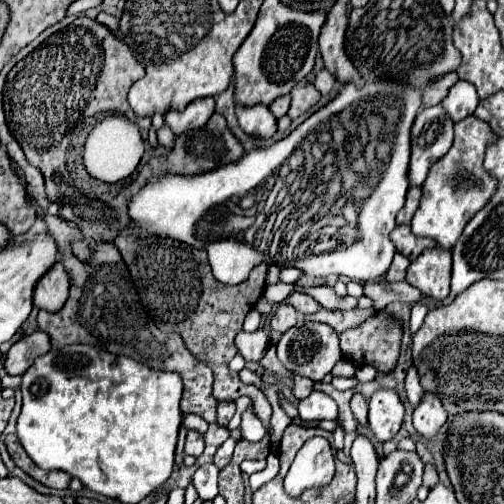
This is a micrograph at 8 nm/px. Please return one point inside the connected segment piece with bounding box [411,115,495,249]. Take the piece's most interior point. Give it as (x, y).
(457, 186)

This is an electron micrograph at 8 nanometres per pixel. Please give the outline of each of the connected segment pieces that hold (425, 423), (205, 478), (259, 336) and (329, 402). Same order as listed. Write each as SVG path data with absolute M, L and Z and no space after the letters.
M425 393L413 411L413 425L417 433L425 439L431 439L445 423L447 423L447 411L443 409L441 401L433 393Z
M205 463L195 471L193 483L201 501L213 501L217 497L217 473L219 469L213 463Z
M257 329L253 333L241 331L235 337L235 345L245 361L259 361L269 347L269 333L265 329Z
M313 391L309 397L301 399L299 405L299 417L303 421L313 421L313 419L337 419L337 403L319 391Z

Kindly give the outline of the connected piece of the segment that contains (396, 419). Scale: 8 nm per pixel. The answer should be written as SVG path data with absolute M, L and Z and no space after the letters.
M377 389L369 399L369 429L385 443L397 435L403 421L403 403L395 389Z

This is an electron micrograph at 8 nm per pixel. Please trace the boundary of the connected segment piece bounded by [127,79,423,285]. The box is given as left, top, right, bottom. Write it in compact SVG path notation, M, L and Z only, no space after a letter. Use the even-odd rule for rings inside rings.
M379 79L375 83L365 83L359 89L355 83L345 83L335 99L269 147L255 147L241 159L207 173L191 177L165 173L151 177L129 201L127 213L131 225L127 231L135 237L169 237L207 251L213 277L223 285L247 281L251 269L259 263L295 267L307 277L327 277L335 273L357 283L375 281L387 273L395 255L389 233L397 225L395 215L403 207L409 189L409 135L421 107L421 97L421 89L401 81ZM333 119L337 129L353 133L351 139L357 135L361 161L365 161L369 177L379 181L360 206L357 235L331 235L331 239L329 235L313 235L311 243L305 243L303 227L299 225L299 219L295 219L295 203L299 205L299 199L289 193L287 183L279 189L279 165L285 165L295 145L301 145L307 135L321 125L333 123Z

